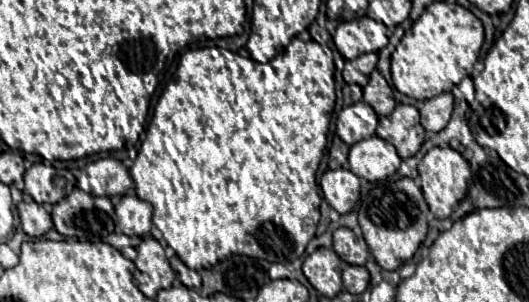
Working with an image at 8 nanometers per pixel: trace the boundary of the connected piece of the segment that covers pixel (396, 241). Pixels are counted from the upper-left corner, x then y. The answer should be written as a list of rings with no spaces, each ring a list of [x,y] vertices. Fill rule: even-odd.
[[[386,179],[380,183],[362,181],[362,201],[358,209],[358,221],[364,233],[364,239],[374,255],[376,263],[384,271],[396,271],[406,261],[412,259],[420,243],[426,239],[426,215],[428,205],[422,197],[420,187],[414,179]]]

